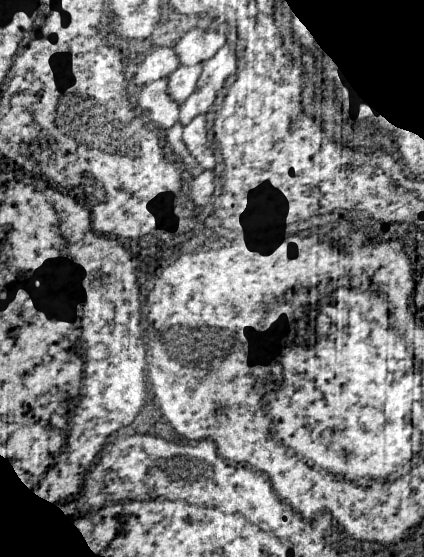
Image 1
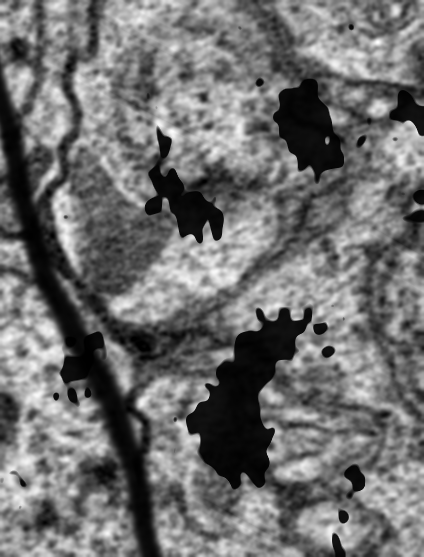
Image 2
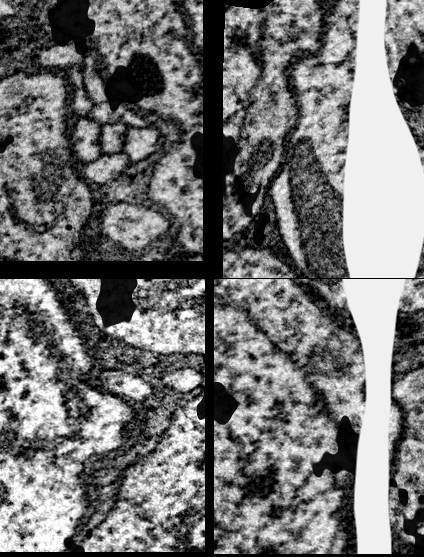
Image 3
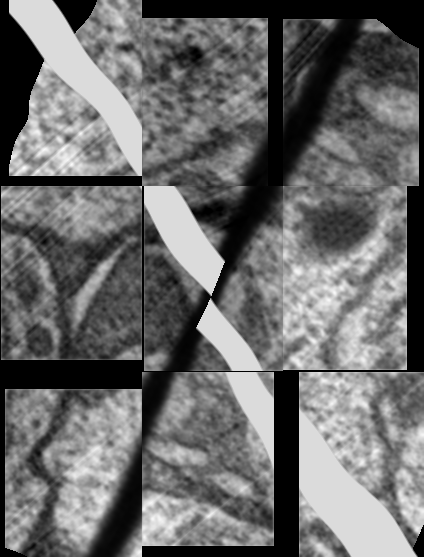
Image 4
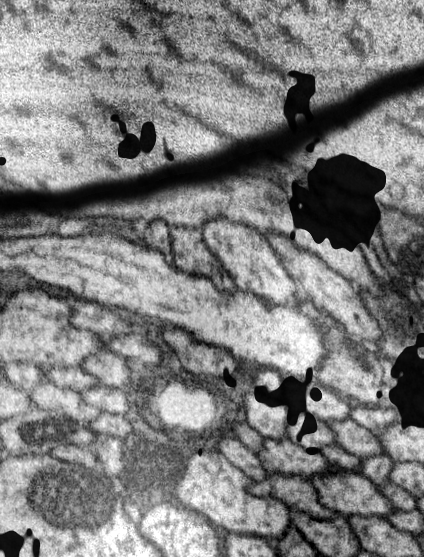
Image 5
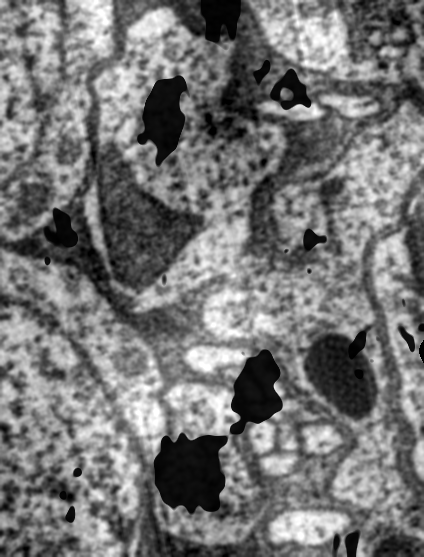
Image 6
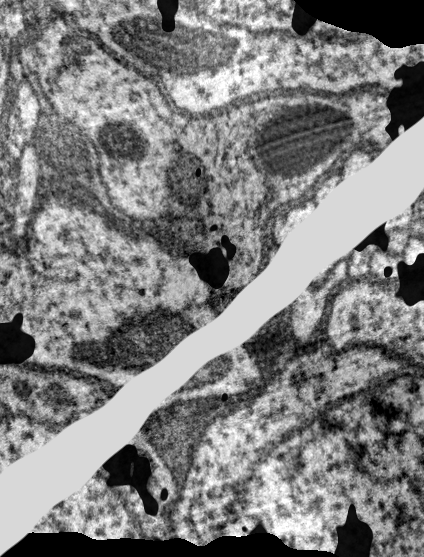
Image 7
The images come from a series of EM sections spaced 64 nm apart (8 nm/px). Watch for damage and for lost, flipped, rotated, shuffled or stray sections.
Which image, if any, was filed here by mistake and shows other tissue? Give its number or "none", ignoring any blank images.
5

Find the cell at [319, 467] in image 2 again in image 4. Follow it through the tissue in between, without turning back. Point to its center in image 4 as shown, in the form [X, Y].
[328, 138]

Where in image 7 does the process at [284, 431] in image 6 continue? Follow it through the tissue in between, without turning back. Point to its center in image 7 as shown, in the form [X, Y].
[395, 242]

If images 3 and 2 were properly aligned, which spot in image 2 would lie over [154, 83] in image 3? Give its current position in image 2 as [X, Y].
[335, 385]

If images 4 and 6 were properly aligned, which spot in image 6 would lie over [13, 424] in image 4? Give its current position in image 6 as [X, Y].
[61, 93]

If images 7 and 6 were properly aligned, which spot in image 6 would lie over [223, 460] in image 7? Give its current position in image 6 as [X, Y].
[43, 289]

